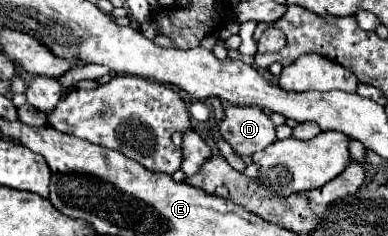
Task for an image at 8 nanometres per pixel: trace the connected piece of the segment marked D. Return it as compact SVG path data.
M229 105L219 129L239 157L251 157L277 141L275 125L261 107Z

